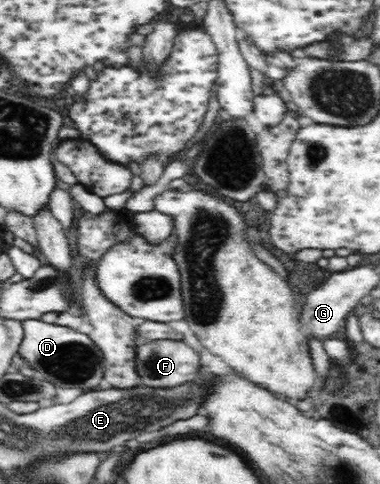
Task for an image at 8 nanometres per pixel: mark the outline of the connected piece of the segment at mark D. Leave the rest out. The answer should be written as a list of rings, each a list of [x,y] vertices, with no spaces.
[[[41,319],[22,322],[24,340],[18,354],[27,366],[50,378],[59,388],[83,388],[95,390],[104,378],[104,359],[89,335],[73,329],[47,324]]]

